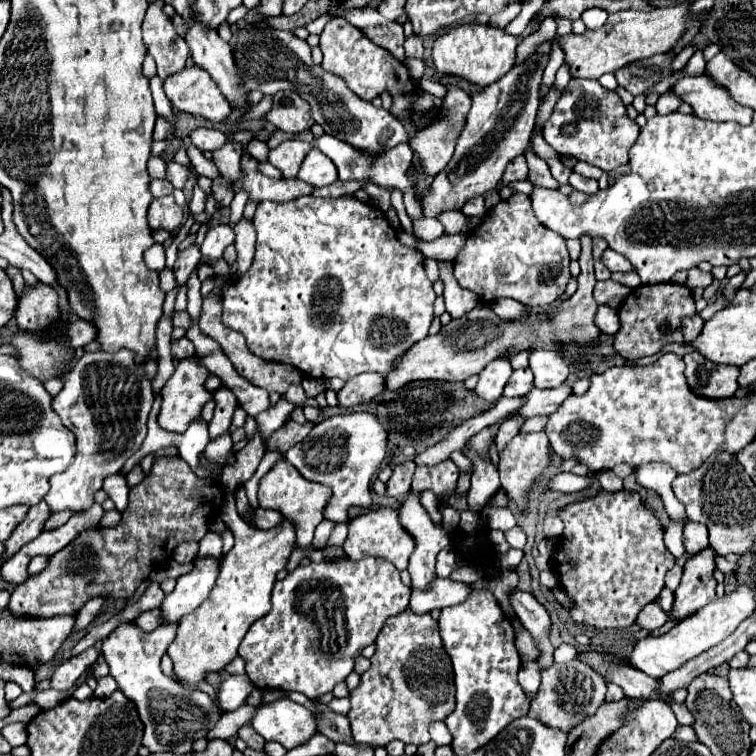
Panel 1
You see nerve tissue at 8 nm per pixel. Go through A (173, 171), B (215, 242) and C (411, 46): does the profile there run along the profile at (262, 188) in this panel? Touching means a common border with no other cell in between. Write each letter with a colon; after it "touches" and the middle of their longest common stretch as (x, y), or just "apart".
A: apart
B: apart
C: apart

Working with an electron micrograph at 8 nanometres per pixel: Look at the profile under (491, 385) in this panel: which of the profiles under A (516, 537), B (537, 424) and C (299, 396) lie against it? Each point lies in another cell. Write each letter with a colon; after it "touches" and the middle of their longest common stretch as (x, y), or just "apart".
A: apart
B: apart
C: apart

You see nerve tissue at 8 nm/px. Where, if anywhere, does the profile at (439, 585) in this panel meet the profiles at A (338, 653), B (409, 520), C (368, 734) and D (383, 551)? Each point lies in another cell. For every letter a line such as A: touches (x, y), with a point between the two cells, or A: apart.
A: touches (410, 597)
B: touches (425, 586)
C: touches (416, 612)
D: apart

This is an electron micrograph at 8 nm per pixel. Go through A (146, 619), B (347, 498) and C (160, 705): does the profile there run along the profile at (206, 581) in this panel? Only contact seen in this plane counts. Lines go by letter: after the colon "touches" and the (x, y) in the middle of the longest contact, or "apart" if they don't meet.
A: touches (159, 617)
B: apart
C: touches (169, 625)

